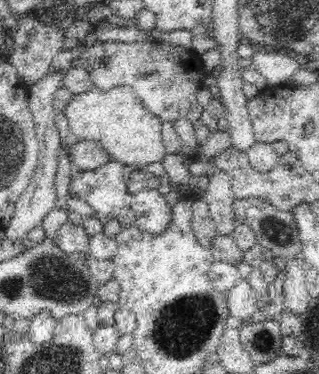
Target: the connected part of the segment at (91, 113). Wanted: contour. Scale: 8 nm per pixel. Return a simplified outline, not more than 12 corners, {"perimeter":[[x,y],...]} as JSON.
{"perimeter":[[134,87],[74,95],[75,141],[99,141],[122,165],[168,155],[163,122]]}

